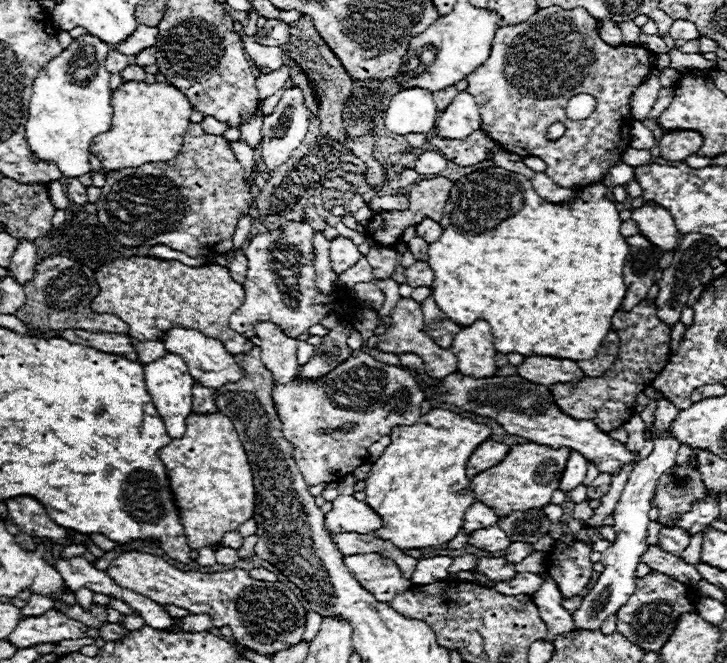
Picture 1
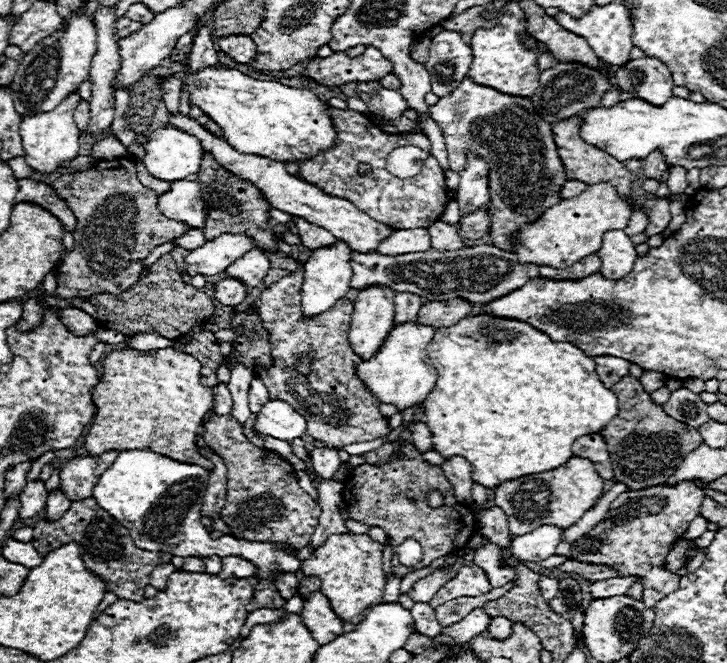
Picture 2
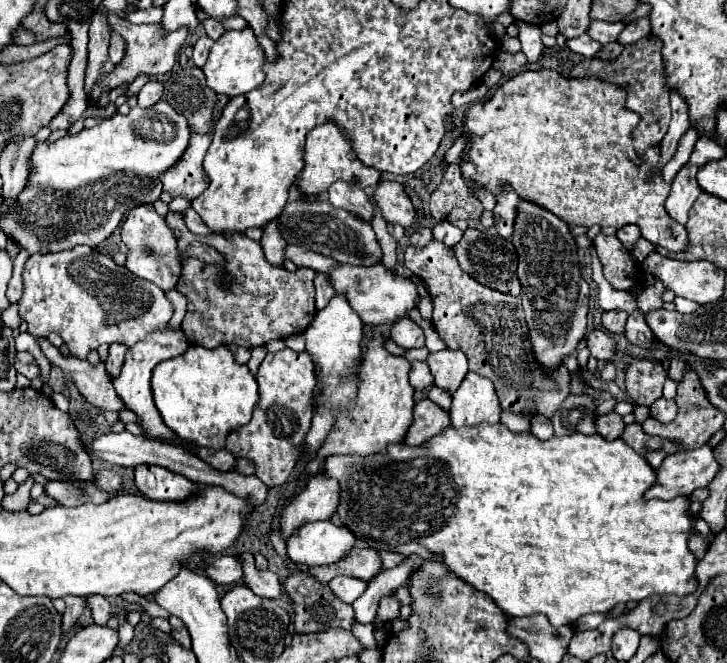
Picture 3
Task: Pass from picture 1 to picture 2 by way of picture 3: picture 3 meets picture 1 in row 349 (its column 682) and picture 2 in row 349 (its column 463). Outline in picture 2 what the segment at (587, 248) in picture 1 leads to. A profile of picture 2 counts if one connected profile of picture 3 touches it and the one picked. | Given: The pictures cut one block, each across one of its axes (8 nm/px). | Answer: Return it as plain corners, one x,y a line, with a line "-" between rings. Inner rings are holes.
476,314
476,316
466,316
462,318
458,324
448,326
448,328
438,328
432,342
428,344
428,356
438,372
438,380
434,390
430,392
430,396
424,402
424,414
426,414
426,424
432,432
432,442
434,442
434,450
442,456
442,458
452,458
452,456
464,456
470,466
472,466
472,476
474,482
478,482
484,488
496,488
500,486
504,480
516,480
520,476
528,476
528,474
540,474
540,472
548,472
552,468
558,468
562,464
566,464
572,458
570,446
574,444
576,438
580,436
588,436
588,434
598,434
616,414
618,414
618,400
616,396
600,382
598,374
596,374
596,366
592,362
590,356
584,356
584,352
580,348
576,348
574,344
568,342
552,342
544,332
532,328
530,324
522,322
522,320
510,320
510,318
498,318
498,316
490,316
490,314

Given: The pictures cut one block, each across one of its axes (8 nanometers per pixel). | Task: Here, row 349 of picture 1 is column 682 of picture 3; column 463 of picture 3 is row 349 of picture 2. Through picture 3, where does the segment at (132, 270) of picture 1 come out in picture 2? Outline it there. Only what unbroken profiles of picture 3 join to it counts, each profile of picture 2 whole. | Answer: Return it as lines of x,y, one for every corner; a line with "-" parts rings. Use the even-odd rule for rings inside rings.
174,348
162,350
114,350
102,360
102,378
92,390
92,400
96,404
94,422
86,434
86,450
90,456
100,456
104,452
116,450
150,450
162,456
168,456
178,462
196,464
206,468
208,472
214,468
210,460
198,454
196,448
196,434
200,432
200,424
206,412
212,408
212,392
210,388
200,384
200,362

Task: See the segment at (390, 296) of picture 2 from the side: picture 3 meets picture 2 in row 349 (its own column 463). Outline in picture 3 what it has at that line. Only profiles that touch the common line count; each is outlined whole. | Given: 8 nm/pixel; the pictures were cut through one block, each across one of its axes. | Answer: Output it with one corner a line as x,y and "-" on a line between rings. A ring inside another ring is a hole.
440,350
432,352
428,358
430,372
434,376
434,384
448,392
456,392
468,374
466,354
460,350

